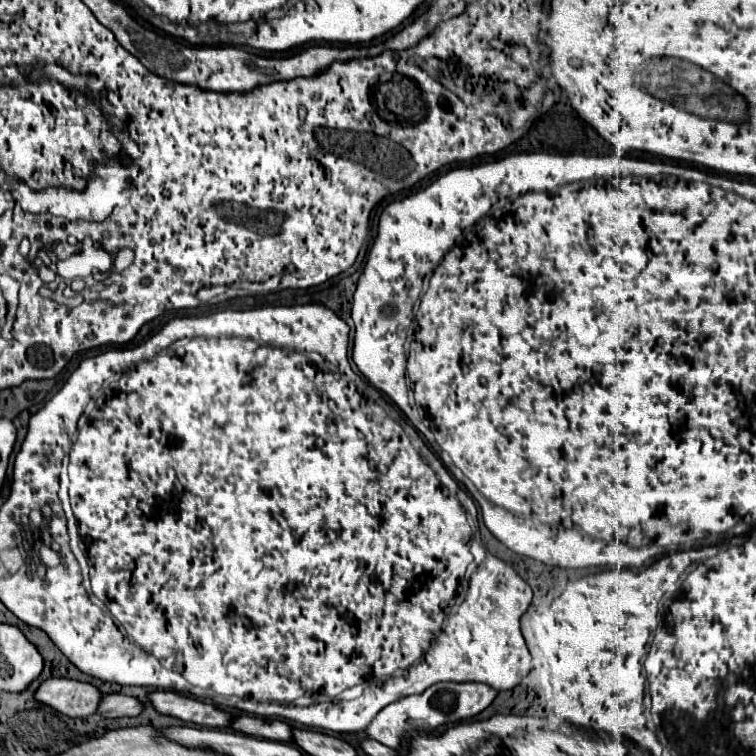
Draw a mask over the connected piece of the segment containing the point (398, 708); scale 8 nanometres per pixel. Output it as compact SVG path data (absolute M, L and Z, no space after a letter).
M436 683L436 685L430 685L424 693L408 695L390 703L374 717L374 723L370 723L370 727L366 729L366 735L386 747L398 749L400 739L406 733L410 731L432 733L440 725L454 725L462 719L474 717L482 709L486 709L494 697L496 697L496 691L484 683Z

